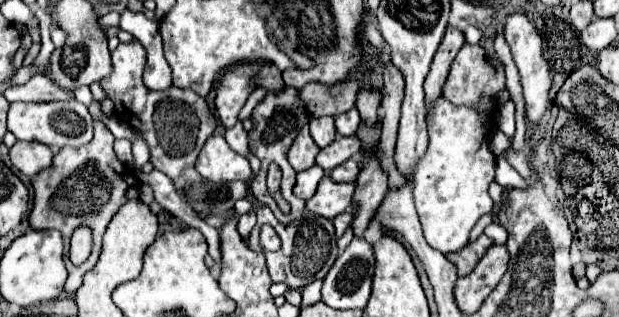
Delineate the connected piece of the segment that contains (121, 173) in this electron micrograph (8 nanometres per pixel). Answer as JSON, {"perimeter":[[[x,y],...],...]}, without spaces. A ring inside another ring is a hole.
{"perimeter":[[[95,123],[95,137],[83,147],[63,147],[53,157],[51,167],[41,171],[33,179],[33,189],[35,189],[35,199],[33,199],[33,209],[29,215],[29,225],[33,229],[37,231],[57,229],[61,231],[65,245],[69,245],[69,239],[77,227],[89,227],[93,231],[95,243],[93,243],[89,259],[81,267],[75,267],[69,261],[69,251],[63,253],[63,261],[69,271],[69,277],[65,281],[65,293],[71,295],[81,287],[83,275],[97,263],[99,253],[101,253],[101,239],[113,215],[119,211],[119,207],[127,199],[139,195],[139,181],[131,169],[131,191],[127,195],[129,169],[123,163],[119,163],[113,151],[113,135],[105,129],[103,123]],[[77,207],[79,207],[79,213],[77,213]]]}

